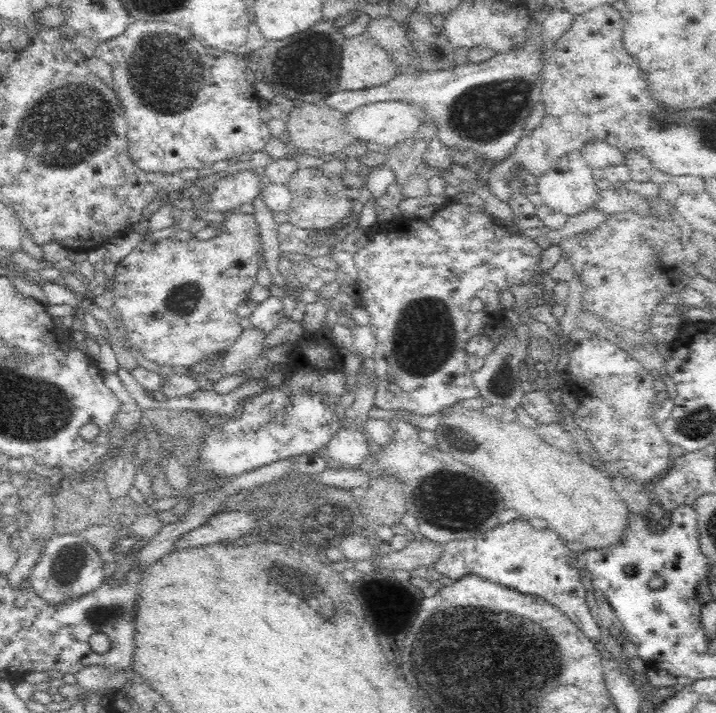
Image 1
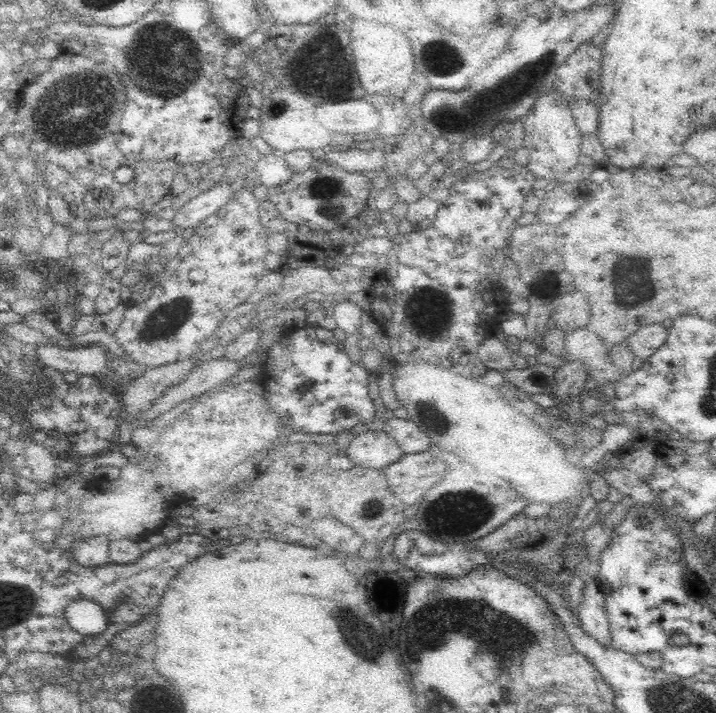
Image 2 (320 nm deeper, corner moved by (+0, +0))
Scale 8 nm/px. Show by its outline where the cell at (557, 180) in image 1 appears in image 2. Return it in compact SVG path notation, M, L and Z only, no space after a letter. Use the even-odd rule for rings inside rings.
M556 87L538 98L525 118L525 144L521 157L531 174L552 182L558 174L576 166L582 156L581 132L575 123L573 111L564 103Z

